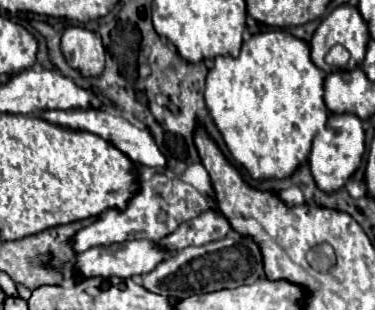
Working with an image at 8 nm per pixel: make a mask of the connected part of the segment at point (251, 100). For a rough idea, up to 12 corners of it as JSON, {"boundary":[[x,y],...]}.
{"boundary":[[284,30],[218,56],[204,98],[254,180],[308,160],[324,74]]}

